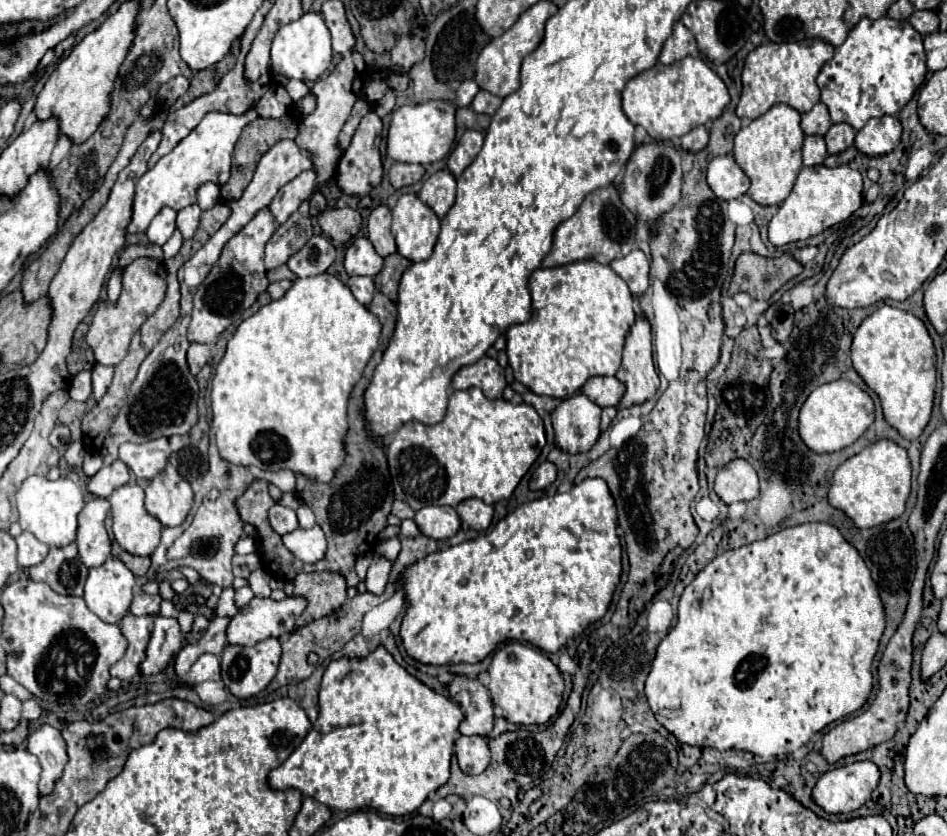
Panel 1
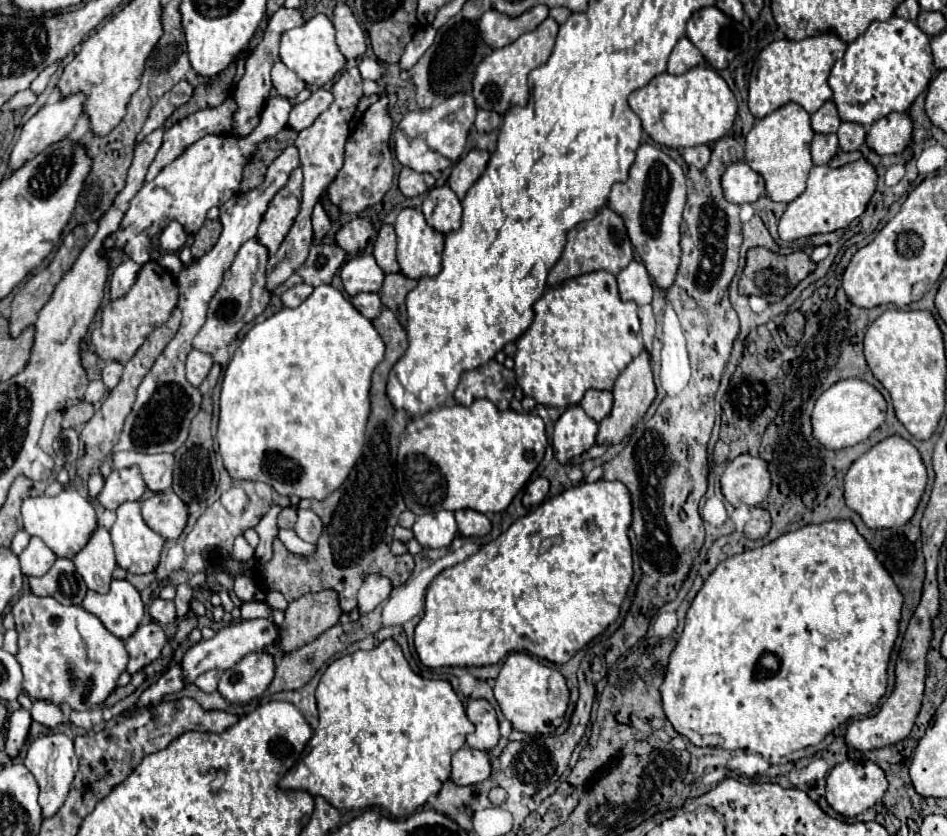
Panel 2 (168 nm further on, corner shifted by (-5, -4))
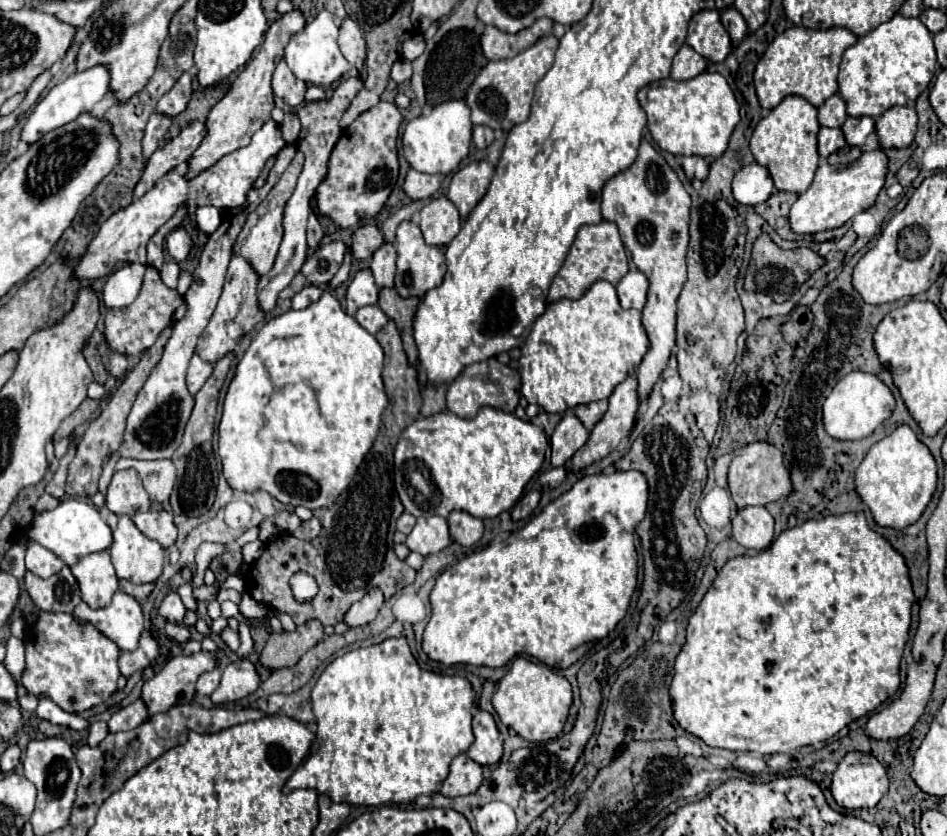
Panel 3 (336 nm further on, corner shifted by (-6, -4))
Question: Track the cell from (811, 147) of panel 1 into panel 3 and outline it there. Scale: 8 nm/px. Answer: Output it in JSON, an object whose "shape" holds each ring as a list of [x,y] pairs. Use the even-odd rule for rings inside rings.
{"shape":[[[821,127],[819,131],[819,155],[823,159],[827,159],[831,153],[839,151],[841,147],[845,147],[845,137],[841,129],[829,129],[829,127]]]}

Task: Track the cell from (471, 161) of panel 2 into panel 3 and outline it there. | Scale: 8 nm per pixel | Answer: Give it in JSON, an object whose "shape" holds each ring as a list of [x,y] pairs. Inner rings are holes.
{"shape":[[[473,161],[451,177],[447,197],[459,209],[461,219],[465,219],[469,211],[477,205],[477,201],[485,195],[493,173],[495,167],[489,165],[487,161]]]}

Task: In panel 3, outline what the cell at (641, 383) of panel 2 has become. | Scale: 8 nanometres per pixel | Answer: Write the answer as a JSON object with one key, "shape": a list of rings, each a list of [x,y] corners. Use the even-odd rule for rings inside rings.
{"shape":[[[633,371],[633,373],[627,375],[627,379],[623,383],[619,383],[615,387],[615,391],[609,397],[609,409],[607,409],[607,413],[591,429],[591,435],[589,435],[587,443],[565,463],[565,467],[577,473],[579,469],[583,469],[583,467],[587,467],[587,465],[591,465],[591,463],[607,457],[621,443],[621,439],[625,439],[631,433],[631,429],[635,425],[635,415],[639,411],[639,405],[641,405],[641,401],[639,401],[639,395],[637,395],[637,373]]]}

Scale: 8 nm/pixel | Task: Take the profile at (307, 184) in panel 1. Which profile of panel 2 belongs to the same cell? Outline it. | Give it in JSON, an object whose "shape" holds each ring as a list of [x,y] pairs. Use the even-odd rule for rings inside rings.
{"shape":[[[294,169],[290,173],[288,183],[274,195],[274,199],[268,205],[268,211],[262,217],[256,241],[264,245],[270,255],[278,251],[280,243],[284,241],[286,233],[290,231],[300,211],[300,183],[302,183],[302,171]]]}

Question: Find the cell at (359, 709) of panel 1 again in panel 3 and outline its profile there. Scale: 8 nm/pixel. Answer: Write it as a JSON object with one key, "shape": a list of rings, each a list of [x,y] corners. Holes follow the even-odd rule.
{"shape":[[[405,637],[399,639],[385,639],[379,645],[371,645],[371,647],[363,647],[363,649],[355,649],[349,651],[341,657],[337,657],[335,661],[331,661],[325,671],[321,673],[321,677],[317,679],[313,693],[313,713],[317,719],[317,737],[315,737],[315,747],[313,753],[307,757],[307,761],[303,761],[297,771],[289,777],[289,781],[285,783],[283,791],[291,793],[293,789],[315,789],[323,795],[329,795],[335,803],[351,803],[351,805],[383,805],[383,803],[397,803],[397,805],[411,805],[419,795],[433,795],[441,783],[447,779],[449,775],[449,763],[453,757],[465,753],[471,743],[473,743],[473,731],[471,731],[471,707],[473,707],[473,689],[471,683],[463,677],[447,677],[447,675],[435,675],[429,671],[419,669],[415,657],[411,655],[411,649],[405,641]]]}

